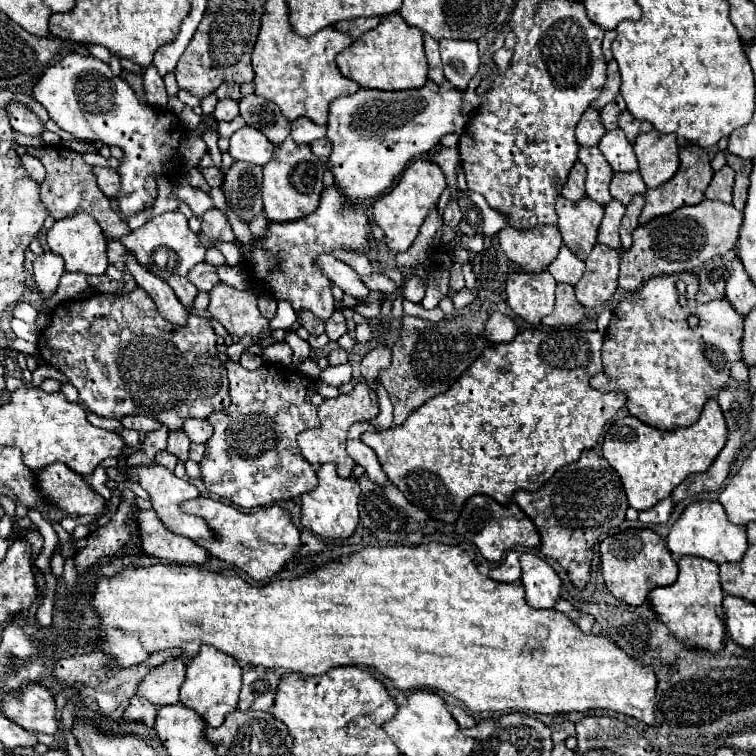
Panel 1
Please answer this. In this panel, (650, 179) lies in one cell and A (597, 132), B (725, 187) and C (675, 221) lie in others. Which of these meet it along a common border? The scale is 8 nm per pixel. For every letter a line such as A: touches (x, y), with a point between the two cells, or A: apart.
A: apart
B: apart
C: apart

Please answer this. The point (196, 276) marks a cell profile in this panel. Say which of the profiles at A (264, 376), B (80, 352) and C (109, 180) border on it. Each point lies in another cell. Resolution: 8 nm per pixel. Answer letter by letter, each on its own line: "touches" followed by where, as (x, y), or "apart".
A: apart
B: apart
C: apart

